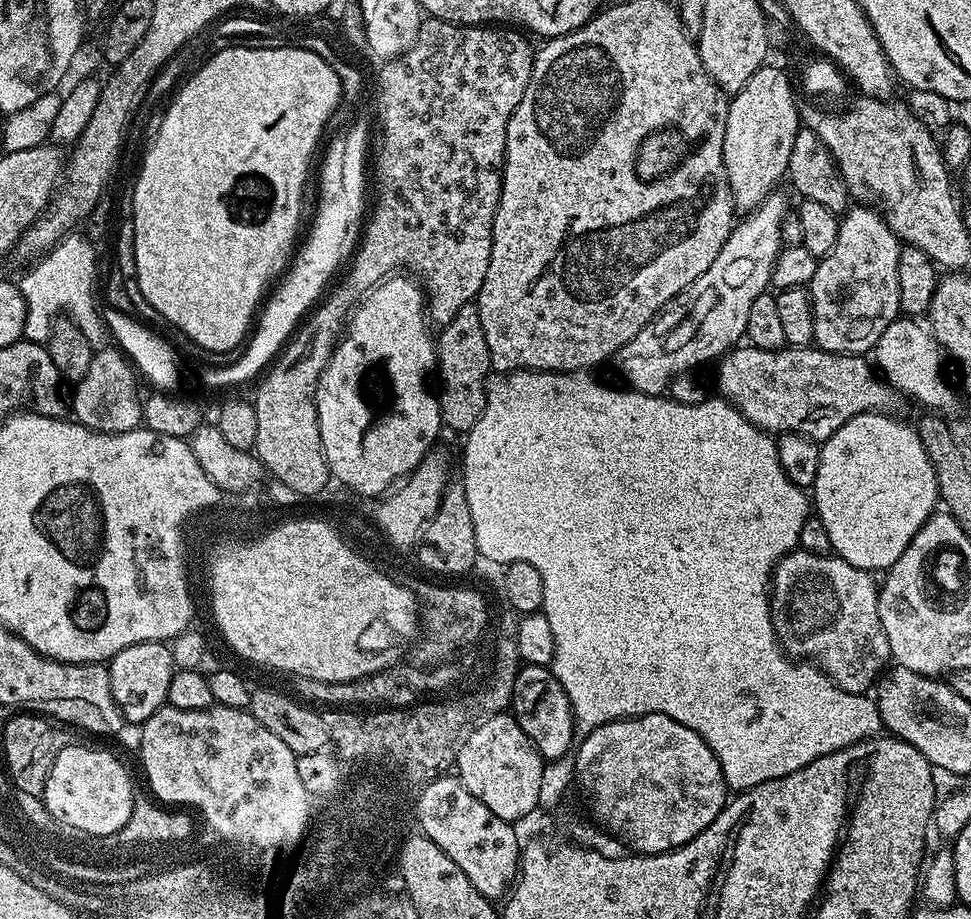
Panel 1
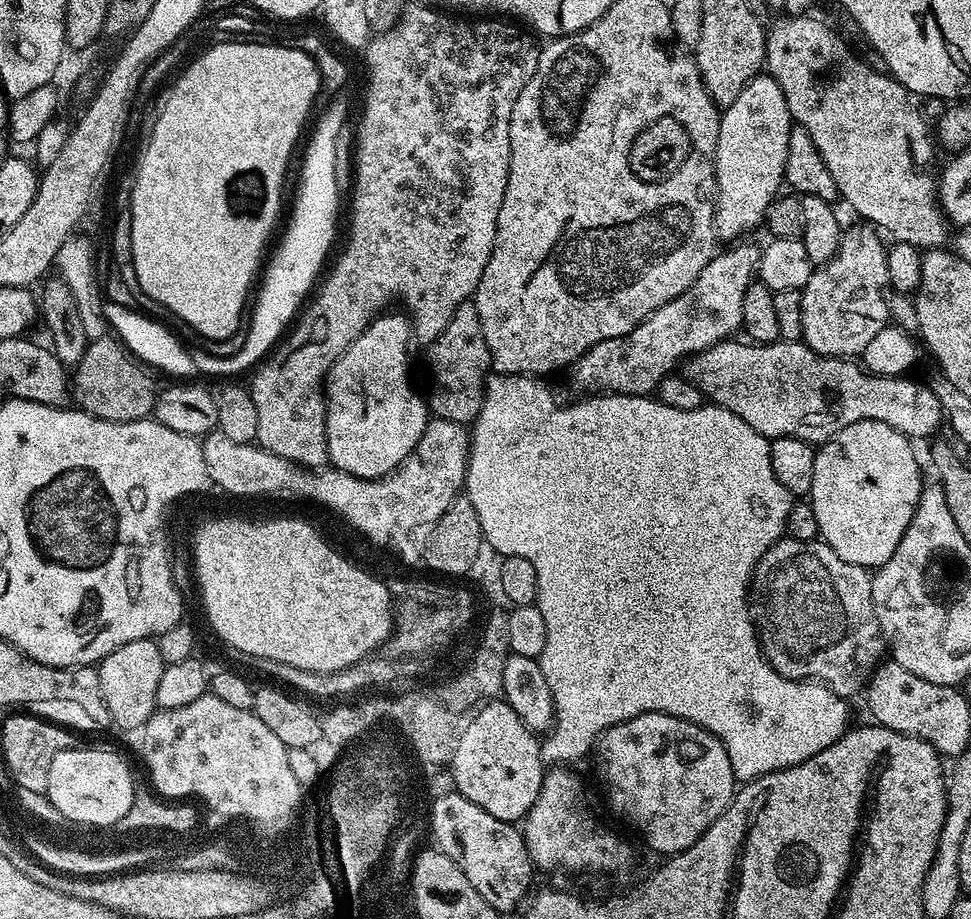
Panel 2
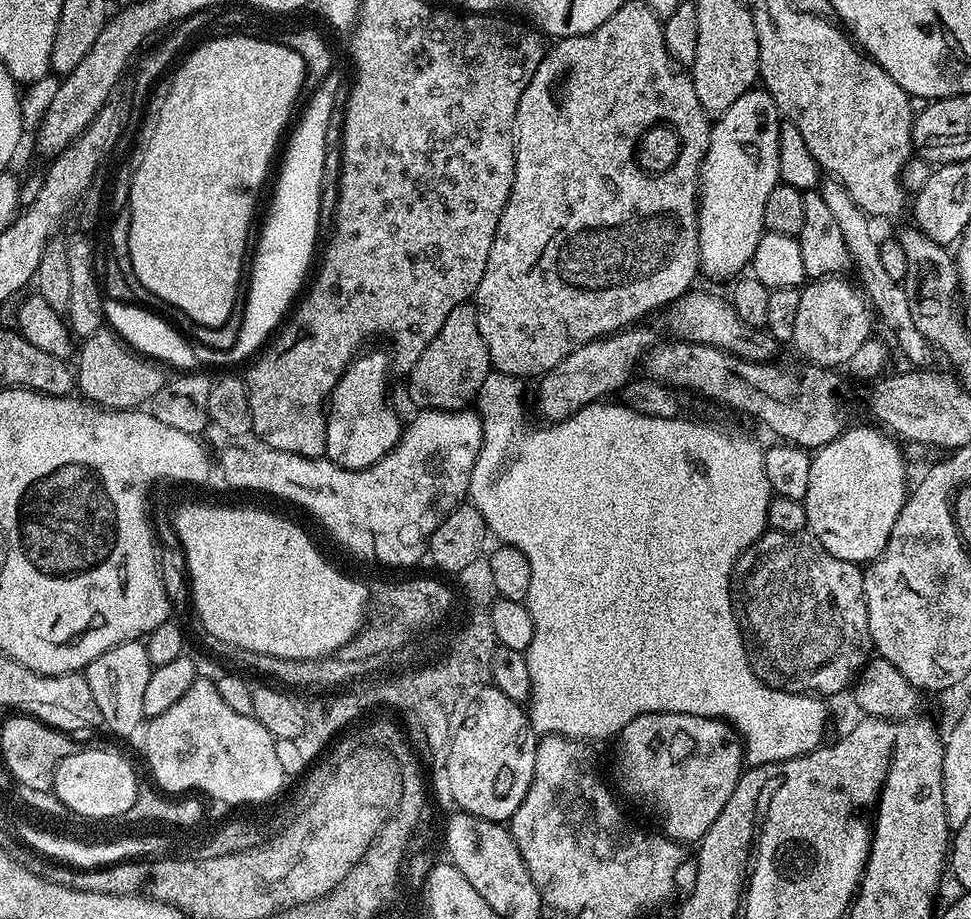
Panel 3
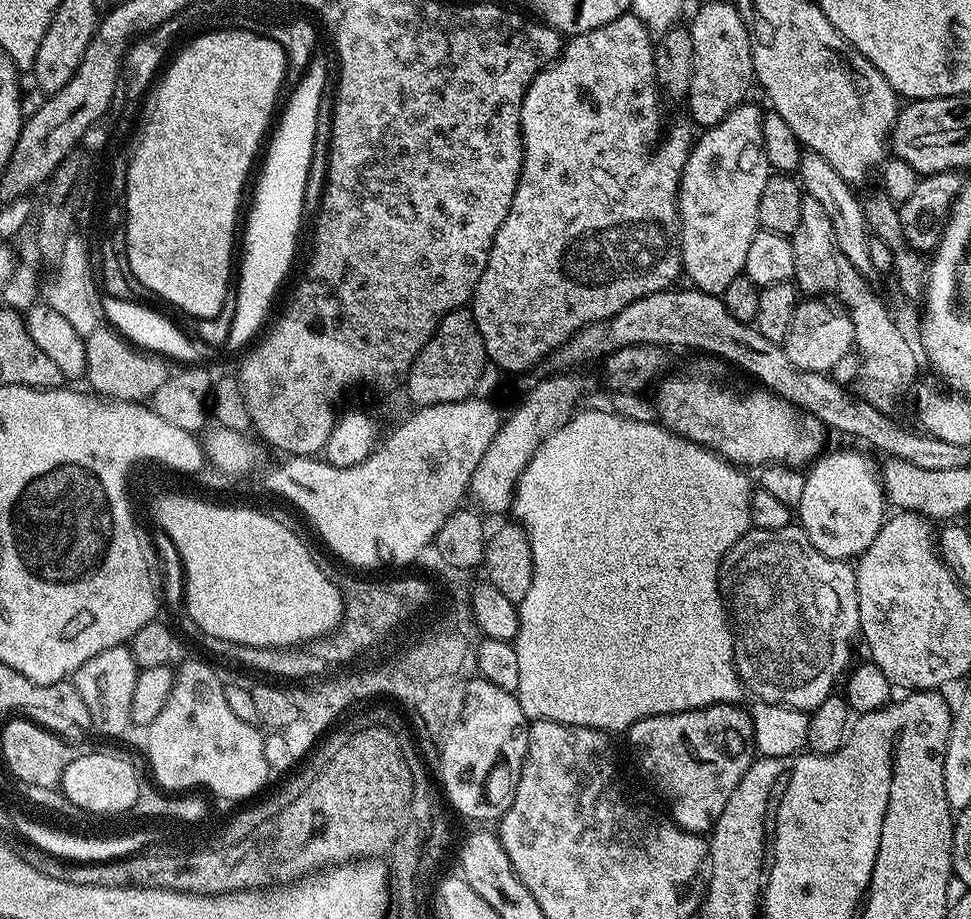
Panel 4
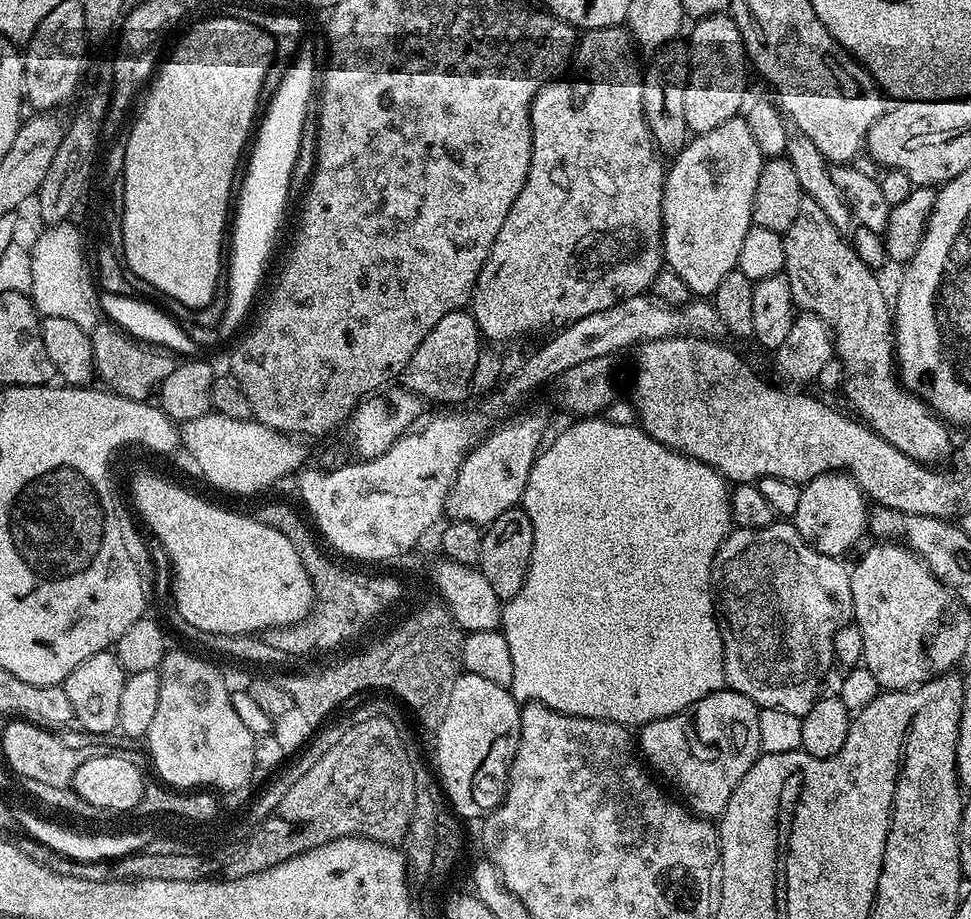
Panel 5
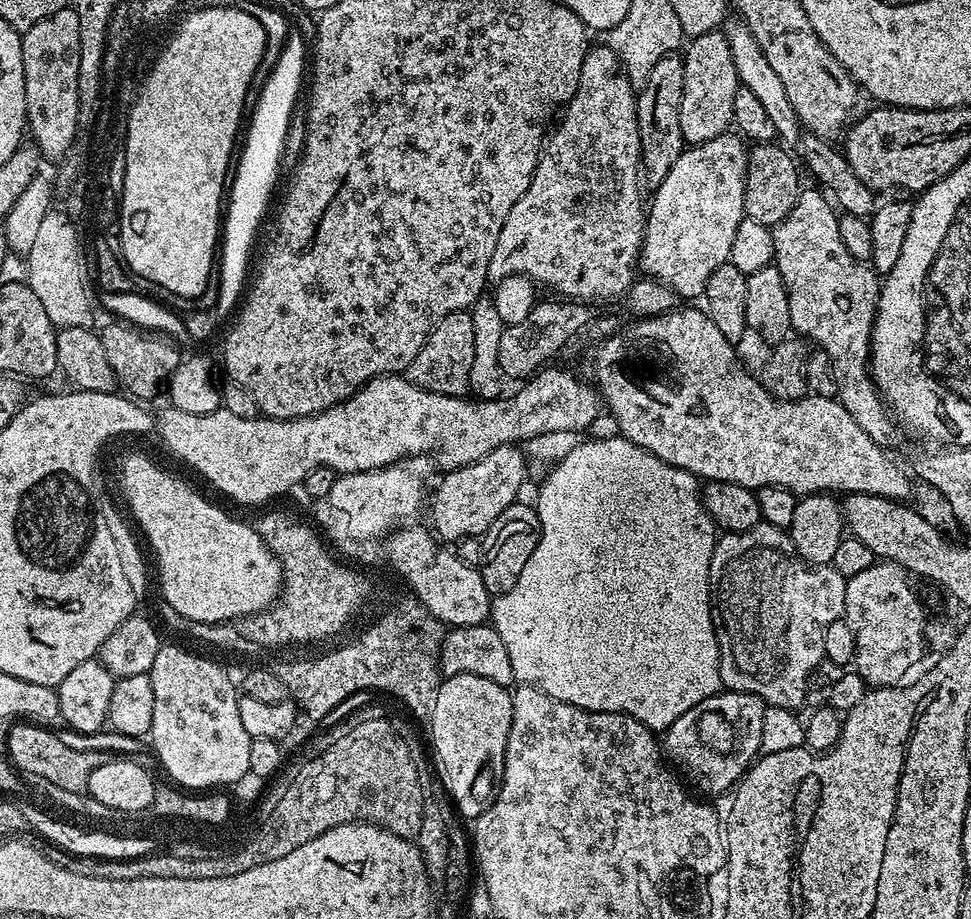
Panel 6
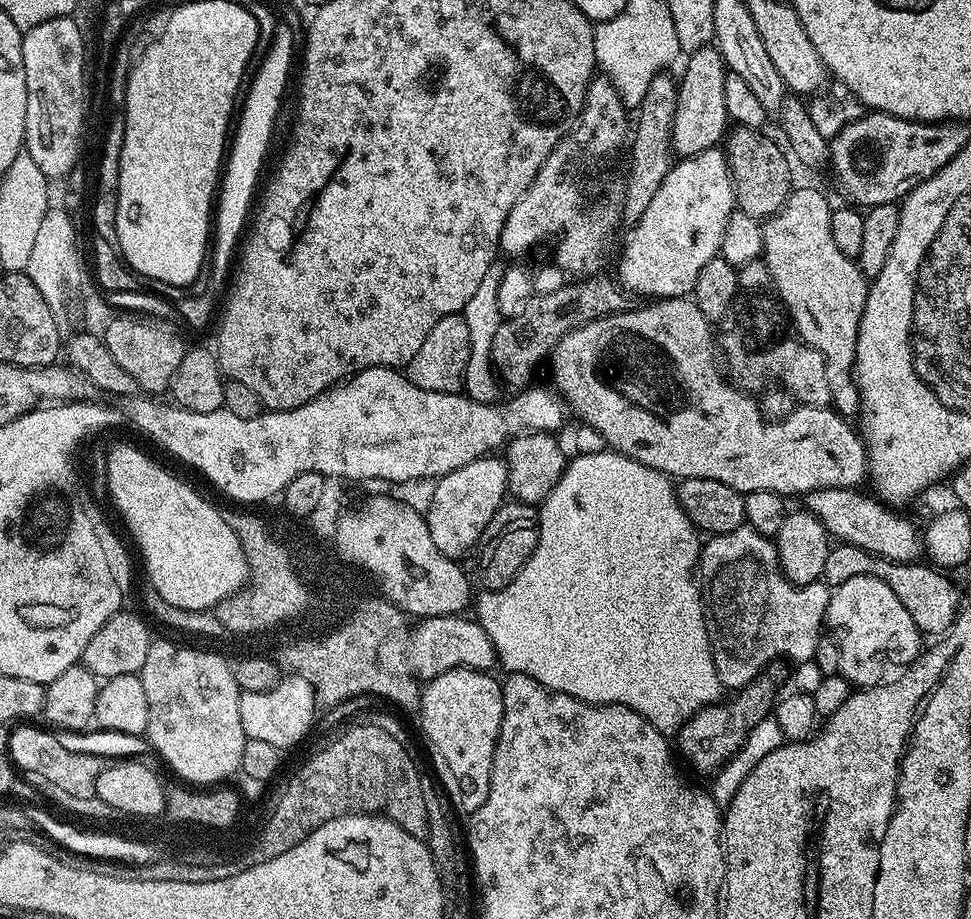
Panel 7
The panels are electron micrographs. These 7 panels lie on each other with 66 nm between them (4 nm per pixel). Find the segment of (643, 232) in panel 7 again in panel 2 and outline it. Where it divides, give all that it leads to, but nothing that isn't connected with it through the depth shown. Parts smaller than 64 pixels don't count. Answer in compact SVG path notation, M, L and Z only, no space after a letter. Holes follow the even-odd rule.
M761 74L752 79L730 102L728 108L720 114L718 126L718 146L716 147L716 195L715 218L716 234L721 241L736 242L747 232L752 232L756 227L765 223L768 207L776 200L778 193L784 184L784 167L786 166L786 150L790 146L790 130L794 127L794 121L790 110L786 106L786 94L774 82L774 78L767 74Z

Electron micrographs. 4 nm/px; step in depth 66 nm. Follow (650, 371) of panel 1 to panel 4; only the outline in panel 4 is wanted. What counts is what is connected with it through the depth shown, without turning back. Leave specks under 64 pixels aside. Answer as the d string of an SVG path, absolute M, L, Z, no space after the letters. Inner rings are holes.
M565 370L561 373L537 379L518 408L503 419L499 432L487 447L482 460L474 466L474 472L468 482L467 491L476 499L475 507L481 513L505 512L512 507L512 498L516 494L516 483L522 478L530 458L538 446L550 434L556 432L570 420L577 409L577 402L584 390L584 380L577 371Z

